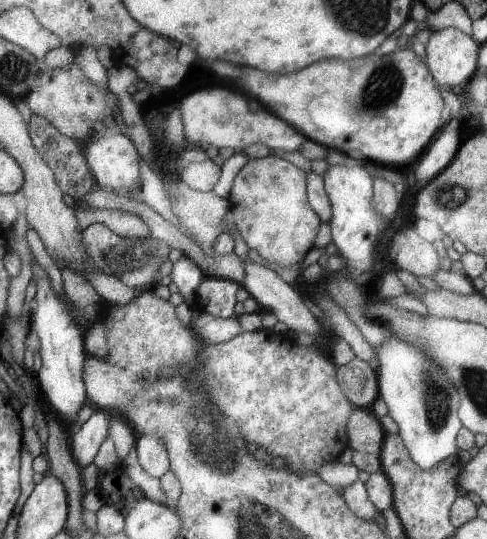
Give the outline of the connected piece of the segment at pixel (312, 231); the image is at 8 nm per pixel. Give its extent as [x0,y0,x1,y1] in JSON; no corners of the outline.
[228,154,320,269]

